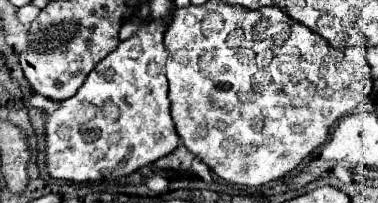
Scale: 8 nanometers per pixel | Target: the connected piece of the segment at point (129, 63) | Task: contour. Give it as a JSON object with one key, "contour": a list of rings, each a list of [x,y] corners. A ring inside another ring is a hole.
{"contour":[[[146,19],[144,27],[106,55],[80,91],[58,103],[46,123],[46,165],[54,179],[74,183],[118,179],[154,163],[180,143],[170,117],[164,31],[168,19]]]}

